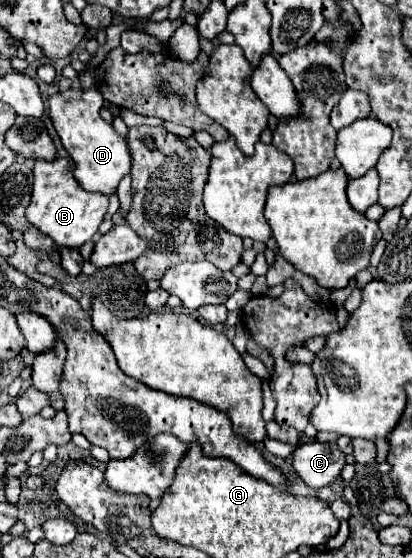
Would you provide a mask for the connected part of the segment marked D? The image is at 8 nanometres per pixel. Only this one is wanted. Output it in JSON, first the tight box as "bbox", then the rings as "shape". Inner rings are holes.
{"bbox":[49,87,131,197],"shape":[[[95,87],[89,91],[69,89],[49,97],[49,117],[53,121],[53,127],[57,129],[57,135],[61,137],[63,147],[75,163],[75,179],[85,191],[111,197],[117,193],[121,179],[131,173],[131,157],[125,139],[115,133],[111,123],[101,119],[101,107],[103,97]]]}

